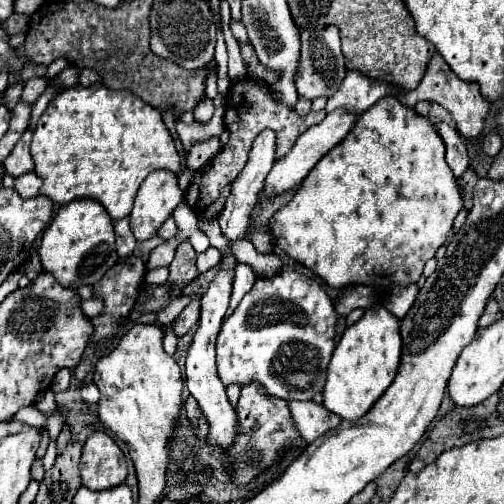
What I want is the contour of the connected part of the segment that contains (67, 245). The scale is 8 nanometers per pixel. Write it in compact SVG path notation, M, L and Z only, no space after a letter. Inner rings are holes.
M80 198L62 206L56 218L42 234L40 262L46 272L50 272L62 286L80 288L86 284L96 284L108 268L118 262L114 246L114 222L104 210L104 206L94 198Z

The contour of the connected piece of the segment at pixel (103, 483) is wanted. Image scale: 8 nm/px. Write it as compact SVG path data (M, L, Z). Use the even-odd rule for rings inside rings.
M104 432L88 436L80 458L80 478L90 490L108 490L126 480L124 454Z

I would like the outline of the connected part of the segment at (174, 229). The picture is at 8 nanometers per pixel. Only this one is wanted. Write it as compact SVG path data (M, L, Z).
M170 216L162 226L160 226L160 230L158 230L158 236L162 236L162 238L174 238L178 234L178 226L176 226L176 220Z

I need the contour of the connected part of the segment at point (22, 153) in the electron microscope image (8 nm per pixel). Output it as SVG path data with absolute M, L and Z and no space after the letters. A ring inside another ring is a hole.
M26 130L22 134L22 138L18 140L18 144L14 146L14 150L10 152L10 156L4 160L6 174L10 174L12 178L18 178L18 176L34 170L34 160L30 154L30 140L32 140L32 132Z

